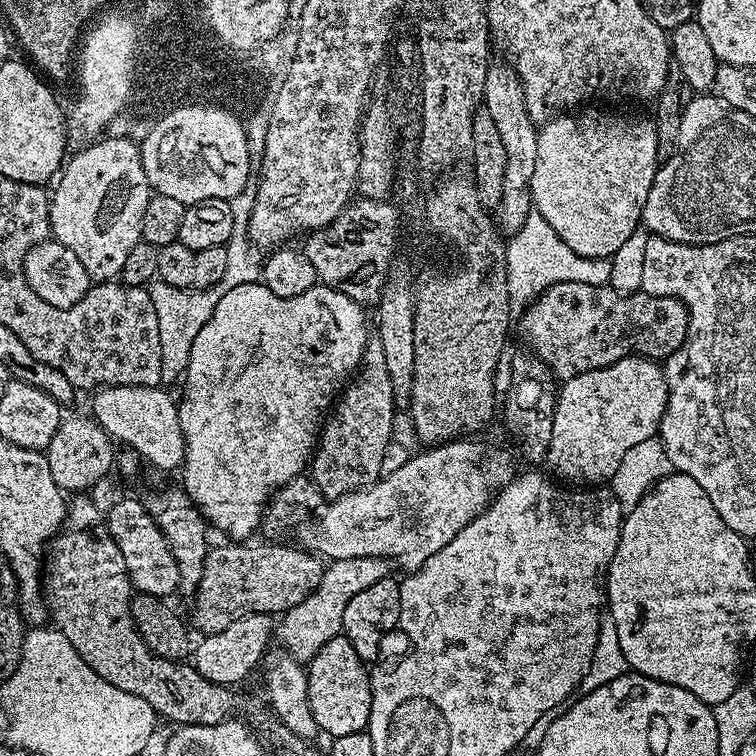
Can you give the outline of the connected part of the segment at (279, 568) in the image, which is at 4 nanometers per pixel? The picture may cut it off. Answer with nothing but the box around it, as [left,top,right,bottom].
[192,542,326,636]

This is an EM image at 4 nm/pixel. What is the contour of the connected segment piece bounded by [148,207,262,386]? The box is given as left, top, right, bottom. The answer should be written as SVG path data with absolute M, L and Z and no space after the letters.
M247 207L235 209L234 230L227 242L228 257L226 258L226 274L214 286L206 290L194 290L183 292L178 286L170 286L163 282L156 282L148 288L150 298L154 302L154 310L158 314L158 342L162 342L162 378L161 385L169 386L181 379L190 362L190 346L194 346L194 338L206 322L210 322L210 314L214 314L214 306L234 286L243 284L255 284L262 276L262 256L259 251L246 239L248 234Z

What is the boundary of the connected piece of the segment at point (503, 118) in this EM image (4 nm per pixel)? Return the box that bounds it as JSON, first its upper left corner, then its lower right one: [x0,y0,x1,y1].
[482,63,538,234]

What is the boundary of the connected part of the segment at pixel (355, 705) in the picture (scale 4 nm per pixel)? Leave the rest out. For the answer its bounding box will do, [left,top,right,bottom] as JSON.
[307,635,372,738]

